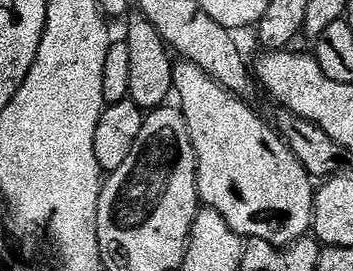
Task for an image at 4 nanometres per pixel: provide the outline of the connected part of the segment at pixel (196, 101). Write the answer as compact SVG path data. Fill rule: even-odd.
M180 62L173 67L172 83L174 85L175 95L180 95L178 107L184 113L188 129L190 130L190 138L192 145L196 151L196 169L198 170L198 190L204 208L213 208L222 216L226 222L226 226L230 226L230 230L234 230L236 235L248 240L265 240L277 246L287 246L296 243L297 240L303 240L312 232L312 202L314 199L314 180L309 176L307 170L302 166L302 162L298 162L298 158L284 145L284 139L280 137L280 133L276 131L271 123L268 124L255 112L249 101L241 100L239 96L234 95L230 90L226 90L218 82L214 82L214 78L210 78L210 74L206 74L206 70L202 70L196 64L189 62Z

